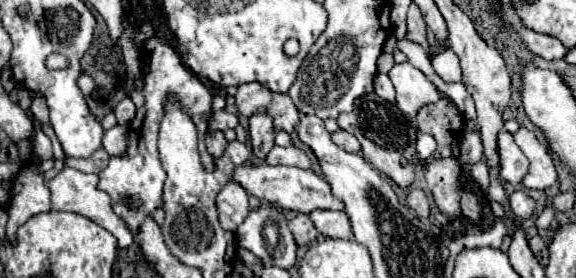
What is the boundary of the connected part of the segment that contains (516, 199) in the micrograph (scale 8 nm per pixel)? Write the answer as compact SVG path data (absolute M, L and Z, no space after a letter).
M515 190L511 196L509 196L509 206L515 214L515 218L529 218L535 210L535 202L533 198L529 198L525 192L521 190Z

